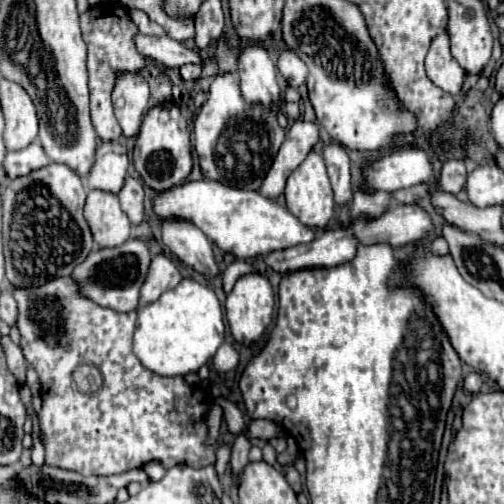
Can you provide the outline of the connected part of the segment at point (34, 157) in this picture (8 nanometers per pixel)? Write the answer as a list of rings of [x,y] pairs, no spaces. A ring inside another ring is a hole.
[[[38,141],[30,143],[26,149],[6,153],[6,157],[4,157],[4,169],[6,169],[8,179],[28,175],[30,171],[36,171],[38,167],[44,167],[46,163],[50,163],[50,159],[42,151],[42,145]]]

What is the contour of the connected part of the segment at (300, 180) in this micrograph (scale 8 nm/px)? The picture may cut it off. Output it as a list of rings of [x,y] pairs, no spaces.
[[[310,151],[310,155],[302,161],[302,165],[288,177],[284,197],[286,197],[288,211],[294,217],[298,217],[298,221],[302,221],[308,227],[326,227],[326,223],[334,215],[334,195],[332,195],[326,165],[320,153]]]

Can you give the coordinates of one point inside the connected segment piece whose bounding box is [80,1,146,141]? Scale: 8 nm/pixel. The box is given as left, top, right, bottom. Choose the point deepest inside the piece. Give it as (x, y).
(108, 29)

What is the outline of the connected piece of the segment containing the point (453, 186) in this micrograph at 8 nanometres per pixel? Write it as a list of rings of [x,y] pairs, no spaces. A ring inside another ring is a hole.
[[[448,159],[440,171],[440,185],[448,193],[458,193],[466,183],[466,165],[460,159]]]

